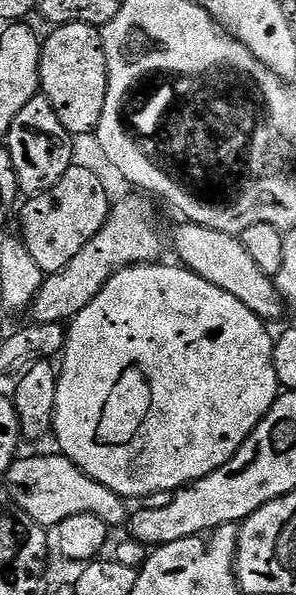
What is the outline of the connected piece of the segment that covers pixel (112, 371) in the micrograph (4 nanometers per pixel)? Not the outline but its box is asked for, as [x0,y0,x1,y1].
[53,263,280,501]

